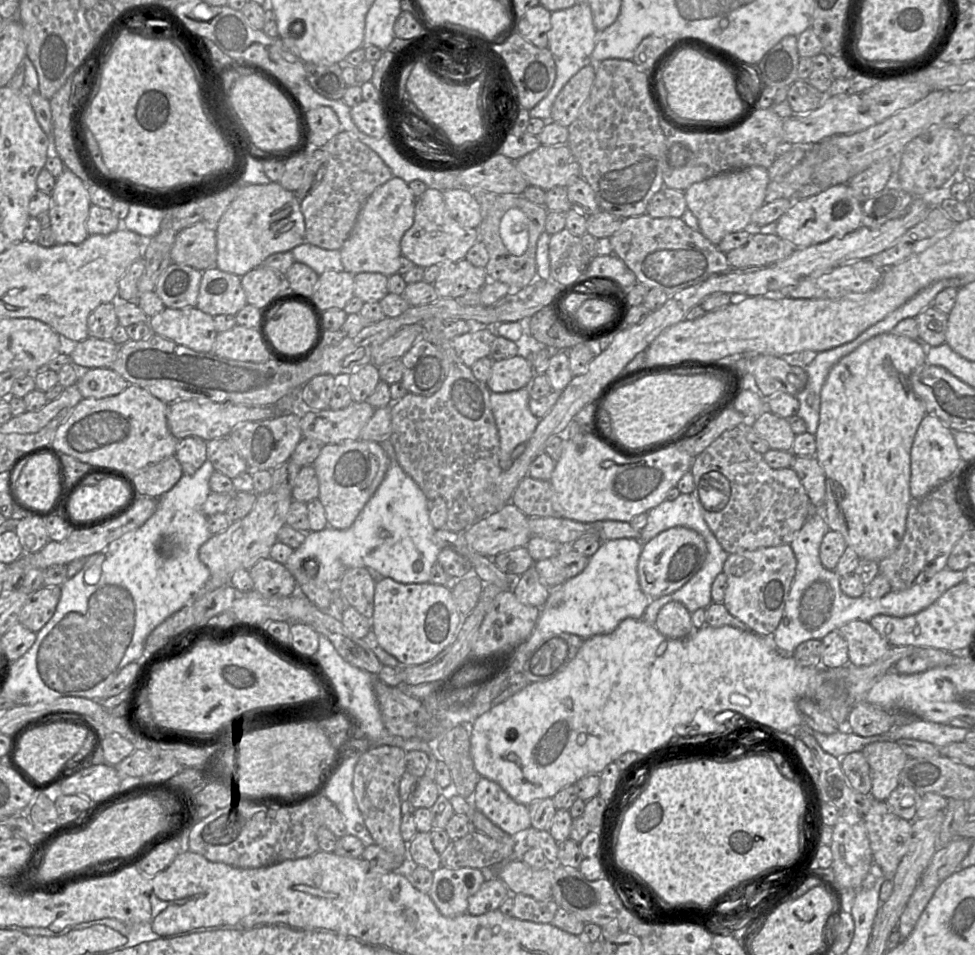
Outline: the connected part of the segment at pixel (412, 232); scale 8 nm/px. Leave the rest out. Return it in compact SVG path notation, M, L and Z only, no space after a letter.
M428 187L416 198L414 223L401 239L401 253L416 266L426 268L464 259L468 250L477 241L479 241L478 228L461 226L448 210L443 191L437 187Z

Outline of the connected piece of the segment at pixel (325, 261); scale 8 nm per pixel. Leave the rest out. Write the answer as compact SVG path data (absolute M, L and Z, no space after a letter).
M309 242L295 247L292 253L297 262L304 263L311 267L318 275L327 271L345 271L341 261L340 249L328 250Z

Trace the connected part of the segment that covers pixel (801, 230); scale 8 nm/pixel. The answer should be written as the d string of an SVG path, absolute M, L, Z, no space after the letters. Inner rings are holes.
M838 184L820 193L796 199L790 209L777 221L776 234L795 248L806 248L833 237L843 237L862 226L862 203L856 199L848 184Z

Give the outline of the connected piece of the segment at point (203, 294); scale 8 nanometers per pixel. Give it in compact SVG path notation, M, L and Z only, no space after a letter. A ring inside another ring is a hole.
M218 268L202 272L196 308L212 317L235 316L246 304L240 276Z

